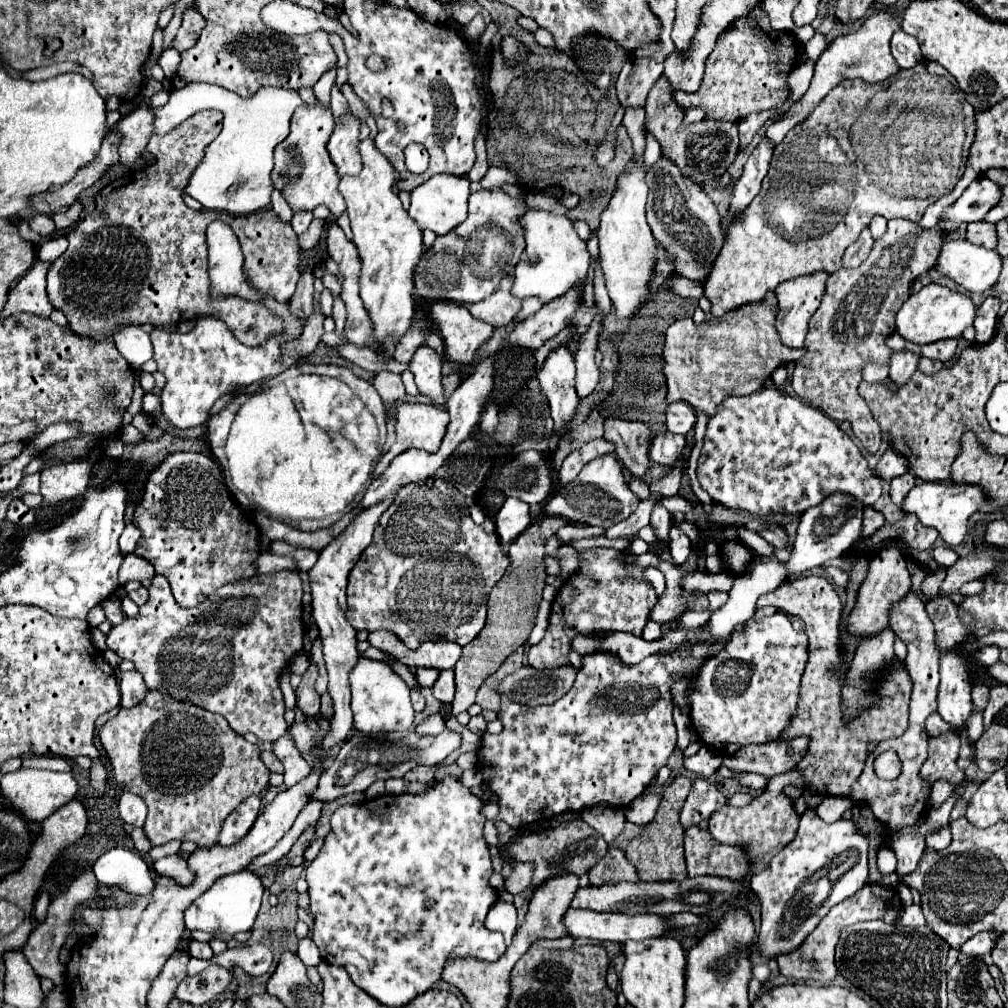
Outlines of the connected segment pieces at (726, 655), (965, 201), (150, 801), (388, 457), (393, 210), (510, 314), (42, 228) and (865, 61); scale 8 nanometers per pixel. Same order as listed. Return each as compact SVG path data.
M777 612L761 622L747 622L743 630L733 634L727 648L711 658L697 676L697 690L691 694L691 726L695 734L719 754L735 754L747 744L765 744L779 740L785 726L797 712L797 698L801 688L801 674L809 660L809 638L805 632L797 632L791 626L791 618L785 612Z
M987 176L977 178L965 190L965 194L943 214L943 220L937 226L943 228L945 232L949 232L949 230L959 228L961 222L985 220L987 212L993 210L993 206L997 206L997 202L1001 202L1001 198L1003 198L1001 190L1003 188L997 182L989 180Z
M149 690L145 700L133 708L121 708L119 714L99 728L101 746L109 758L115 780L121 790L141 796L149 808L143 832L153 846L171 840L195 842L197 848L217 844L225 818L249 796L261 796L269 788L269 768L259 760L259 748L237 736L227 720L215 712L175 700L157 690Z
M399 402L399 404L395 406L395 434L397 434L397 440L395 440L395 444L383 454L383 458L379 460L379 464L375 466L373 479L379 478L379 476L387 470L389 462L391 462L397 454L401 454L401 452L405 452L405 450L409 450L409 448L421 448L421 450L427 450L427 452L437 452L437 448L439 448L439 444L441 444L441 440L443 440L443 436L445 436L447 424L449 424L449 414L447 414L447 410L445 410L443 406L419 404L419 402Z
M365 138L357 144L361 154L363 168L361 174L343 176L339 184L339 194L345 198L353 242L361 254L361 300L369 310L369 318L375 326L375 340L383 342L387 334L401 336L413 318L415 300L413 300L413 270L423 252L421 230L413 218L409 218L399 196L395 194L397 170L389 164L385 154L377 150L371 138Z
M507 274L489 298L469 306L471 314L475 318L481 318L483 322L489 322L495 328L507 326L517 316L517 312L521 310L521 302L523 302L521 298L511 294L511 288L513 288L513 276Z
M35 214L35 216L31 218L29 226L31 226L33 232L37 232L37 234L41 234L41 236L47 236L47 234L51 234L51 232L55 230L55 224L53 224L51 216L47 216L47 214Z
M879 8L855 32L845 34L845 36L837 36L819 56L819 60L815 64L815 76L813 76L811 86L805 92L805 96L785 114L783 120L769 126L769 130L765 132L765 138L769 138L769 142L773 142L773 146L781 144L785 134L795 124L803 122L813 112L813 108L823 100L823 96L845 78L851 78L851 80L859 78L863 82L883 82L889 76L897 74L899 66L895 64L895 58L891 54L891 38L897 30L901 30L901 16L889 8Z

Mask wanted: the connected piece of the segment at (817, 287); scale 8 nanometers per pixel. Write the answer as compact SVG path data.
M821 270L777 286L775 292L781 308L777 316L777 330L787 346L803 346L809 330L809 318L815 314L821 298L825 296L825 278L829 278L829 272Z

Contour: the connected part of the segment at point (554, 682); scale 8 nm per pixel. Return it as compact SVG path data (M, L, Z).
M523 666L501 682L499 694L509 694L515 702L527 706L553 704L569 692L575 672L573 666L559 666L557 670L535 670L533 666Z

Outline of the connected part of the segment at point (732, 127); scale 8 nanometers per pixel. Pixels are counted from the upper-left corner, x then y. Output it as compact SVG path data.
M665 76L659 78L653 86L653 90L649 92L645 110L647 110L647 118L645 118L647 132L651 132L661 142L663 154L669 156L681 168L681 172L685 176L691 176L695 182L699 182L699 184L705 184L707 180L713 182L715 178L725 174L725 170L735 160L737 150L739 150L737 124L703 120L697 124L683 126L683 110L671 98L669 80Z

